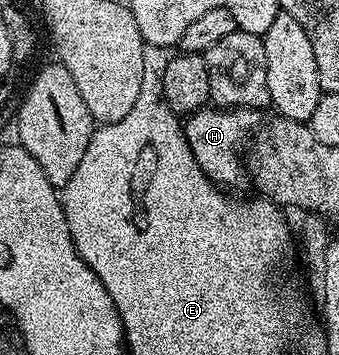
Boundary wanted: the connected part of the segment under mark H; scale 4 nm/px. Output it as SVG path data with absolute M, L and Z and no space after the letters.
M207 106L198 112L191 112L185 117L186 141L200 170L204 170L204 174L209 178L211 184L226 189L236 187L241 182L242 176L244 180L244 149L251 143L255 133L259 131L258 116L259 113L253 108Z

